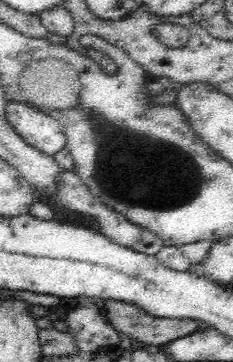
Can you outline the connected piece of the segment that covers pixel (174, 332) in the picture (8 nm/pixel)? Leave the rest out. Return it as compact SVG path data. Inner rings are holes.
M105 299L100 303L112 327L138 344L162 346L203 328L199 320L154 317L123 301Z

